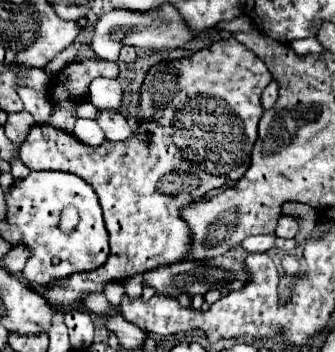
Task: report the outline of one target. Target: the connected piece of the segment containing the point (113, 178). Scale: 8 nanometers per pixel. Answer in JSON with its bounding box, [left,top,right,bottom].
[19,37,271,307]

